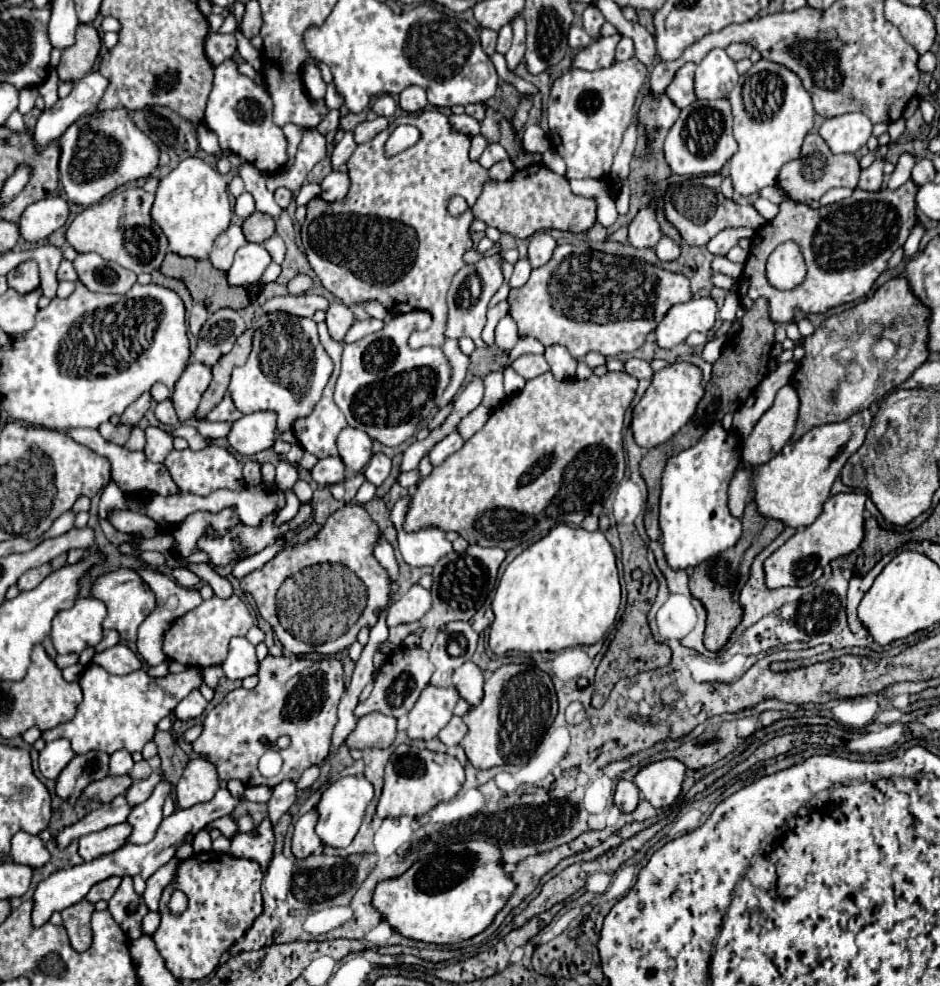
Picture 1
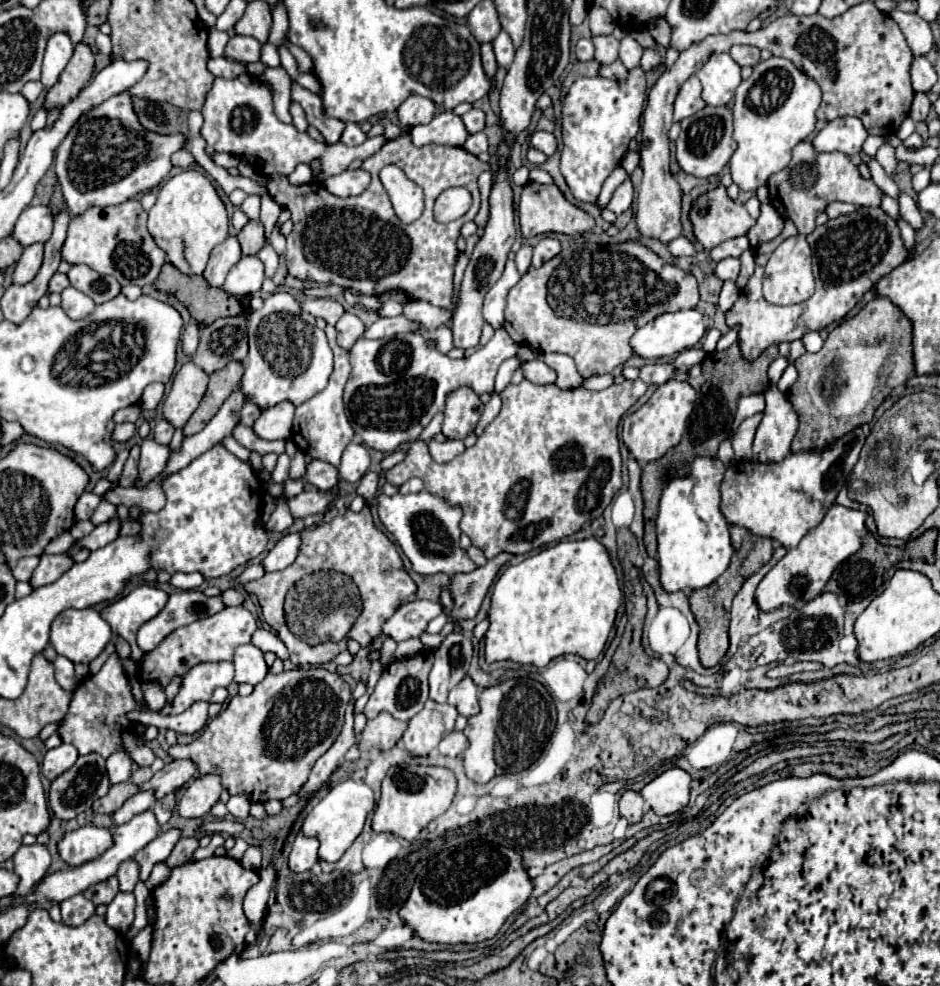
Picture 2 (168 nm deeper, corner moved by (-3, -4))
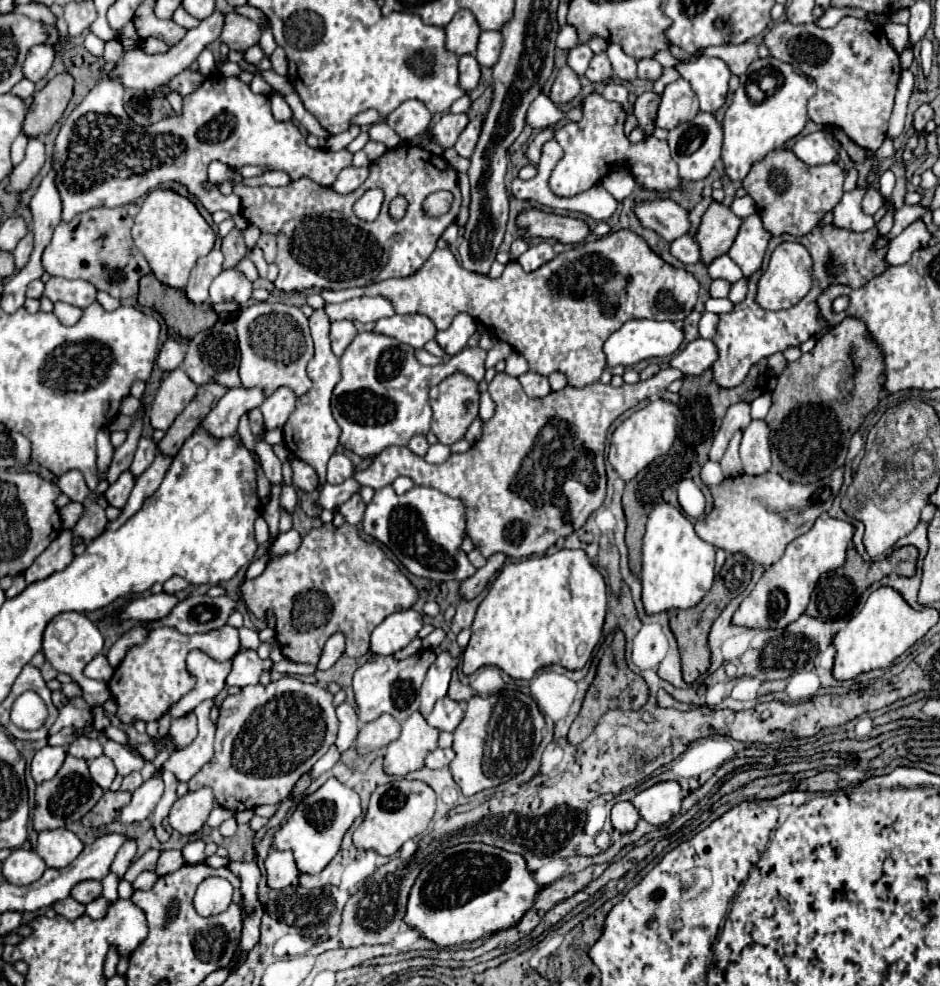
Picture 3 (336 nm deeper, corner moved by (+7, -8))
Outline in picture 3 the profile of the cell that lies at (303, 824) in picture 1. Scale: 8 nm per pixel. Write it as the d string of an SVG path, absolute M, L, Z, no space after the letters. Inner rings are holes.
M270 851L264 861L264 867L266 867L266 877L268 877L270 889L284 889L284 887L296 883L298 875L300 875L294 865L292 853L286 853L286 851Z

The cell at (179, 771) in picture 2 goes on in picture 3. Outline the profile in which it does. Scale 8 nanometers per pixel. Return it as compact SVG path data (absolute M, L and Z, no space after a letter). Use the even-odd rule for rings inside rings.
M208 699L208 701L202 701L194 709L194 713L198 717L198 737L186 749L174 751L174 755L164 765L164 769L172 771L178 781L190 781L214 755L212 743L214 743L216 725L210 719L212 705L214 705L214 701Z

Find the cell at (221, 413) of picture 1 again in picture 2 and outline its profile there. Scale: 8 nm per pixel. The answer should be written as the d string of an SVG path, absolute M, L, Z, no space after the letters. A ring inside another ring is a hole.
M246 403L240 411L238 411L238 419L240 419L240 423L244 423L244 425L252 425L254 421L256 421L256 417L260 415L262 411L260 409L256 409L256 405L252 405L252 403Z

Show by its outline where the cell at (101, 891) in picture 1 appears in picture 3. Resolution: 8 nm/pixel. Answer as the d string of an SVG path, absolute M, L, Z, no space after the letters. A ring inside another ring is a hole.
M82 881L82 883L78 883L78 885L72 887L70 897L74 897L76 901L80 901L80 903L86 905L86 903L94 901L100 893L102 893L100 881Z

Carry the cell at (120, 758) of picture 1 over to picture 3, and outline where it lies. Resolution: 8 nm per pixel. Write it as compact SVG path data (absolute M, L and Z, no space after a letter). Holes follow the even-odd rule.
M102 755L102 757L98 757L98 759L92 759L88 767L90 767L92 779L106 791L106 789L110 787L110 783L114 781L114 777L116 777L116 767L114 767L114 763L110 761L110 757Z

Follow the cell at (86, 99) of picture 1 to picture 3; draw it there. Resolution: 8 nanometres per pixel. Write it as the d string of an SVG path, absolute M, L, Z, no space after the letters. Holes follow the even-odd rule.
M214 11L208 19L200 21L200 25L198 25L196 29L190 29L190 31L186 33L186 37L184 37L178 45L170 47L168 53L164 53L164 55L148 55L148 53L144 53L142 49L126 51L126 53L122 55L122 59L116 63L116 67L106 69L104 73L118 73L118 77L122 77L124 87L142 89L142 91L144 91L144 89L146 89L146 91L154 91L156 87L166 85L172 77L176 77L176 75L182 73L184 69L188 69L188 65L190 65L192 61L196 61L196 57L200 55L200 51L202 51L208 43L212 43L214 39L218 39L218 33L222 31L222 21L224 21L224 15L218 13L218 11Z

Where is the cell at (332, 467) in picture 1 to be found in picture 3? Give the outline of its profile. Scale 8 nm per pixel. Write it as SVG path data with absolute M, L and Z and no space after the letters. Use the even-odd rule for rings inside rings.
M294 459L290 465L292 465L292 471L294 471L294 485L298 489L310 493L318 487L318 475L308 463L304 463L300 459Z

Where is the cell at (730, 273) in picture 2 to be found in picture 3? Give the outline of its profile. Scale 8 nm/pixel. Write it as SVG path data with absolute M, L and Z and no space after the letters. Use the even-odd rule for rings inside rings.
M714 279L710 285L710 297L728 297L730 291L730 283L722 281L722 279Z

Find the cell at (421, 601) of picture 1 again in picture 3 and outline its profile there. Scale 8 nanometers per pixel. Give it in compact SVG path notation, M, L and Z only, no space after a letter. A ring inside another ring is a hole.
M414 609L396 611L386 617L372 633L372 653L394 655L402 651L422 629L422 613Z

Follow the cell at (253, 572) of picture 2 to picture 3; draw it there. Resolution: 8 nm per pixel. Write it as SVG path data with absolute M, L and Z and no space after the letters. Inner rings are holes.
M266 551L262 557L258 557L256 561L250 563L250 567L248 567L248 571L246 571L246 579L254 579L254 577L258 577L258 575L264 571L266 561L268 561L268 555L270 555L270 551Z

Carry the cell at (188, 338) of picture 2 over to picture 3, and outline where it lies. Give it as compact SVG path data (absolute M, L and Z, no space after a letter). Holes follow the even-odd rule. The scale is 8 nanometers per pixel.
M168 337L168 341L160 347L160 353L156 357L156 367L160 371L172 371L176 367L180 367L180 363L184 361L184 351L178 339Z

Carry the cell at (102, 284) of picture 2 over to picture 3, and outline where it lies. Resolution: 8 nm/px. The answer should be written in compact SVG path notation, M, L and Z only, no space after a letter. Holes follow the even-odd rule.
M50 277L50 281L44 287L44 297L48 297L52 303L64 301L70 305L76 305L80 309L86 309L96 301L96 289L88 281L82 279L64 279L64 277Z

